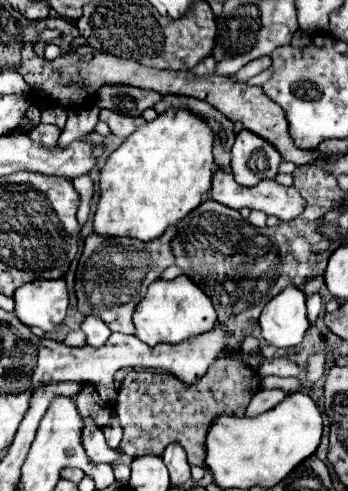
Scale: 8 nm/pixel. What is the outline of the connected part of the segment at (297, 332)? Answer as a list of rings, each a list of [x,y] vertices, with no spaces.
[[[286,286],[264,306],[260,314],[260,328],[266,342],[274,346],[298,346],[310,328],[304,292],[300,288]]]

